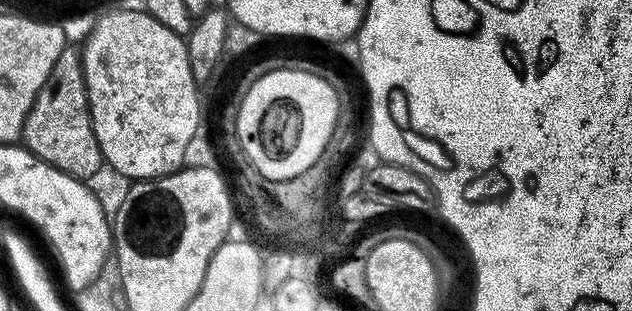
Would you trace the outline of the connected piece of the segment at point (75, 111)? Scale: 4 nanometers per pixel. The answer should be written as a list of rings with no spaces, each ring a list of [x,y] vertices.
[[[65,46],[50,70],[50,78],[38,90],[22,133],[23,147],[33,152],[44,164],[56,168],[75,180],[91,181],[91,176],[105,167],[106,161],[94,134],[84,77],[84,57],[79,47]]]

